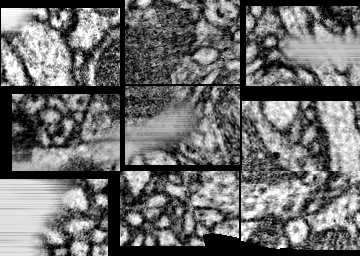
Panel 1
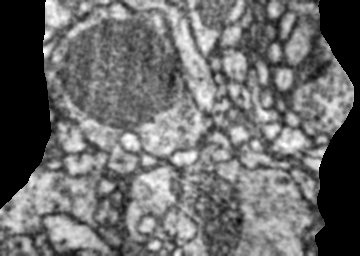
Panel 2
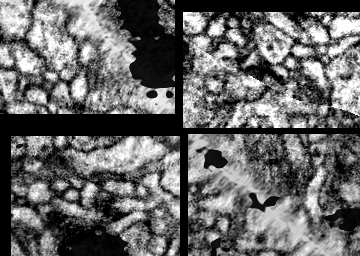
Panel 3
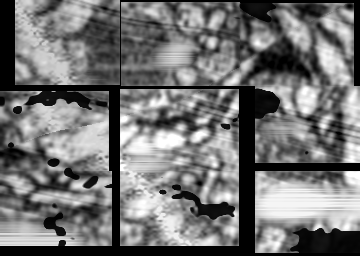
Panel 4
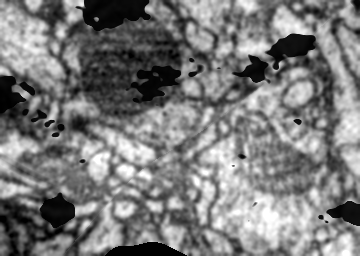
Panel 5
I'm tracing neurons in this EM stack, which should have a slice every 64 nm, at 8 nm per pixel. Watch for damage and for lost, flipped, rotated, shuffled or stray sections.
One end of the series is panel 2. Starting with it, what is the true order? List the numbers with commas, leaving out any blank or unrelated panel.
2, 5, 1, 4, 3

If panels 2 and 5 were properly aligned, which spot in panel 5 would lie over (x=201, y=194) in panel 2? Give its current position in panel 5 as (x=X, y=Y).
(x=261, y=146)

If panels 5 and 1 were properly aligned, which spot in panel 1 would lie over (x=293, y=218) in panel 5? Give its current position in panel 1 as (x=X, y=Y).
(x=285, y=198)

